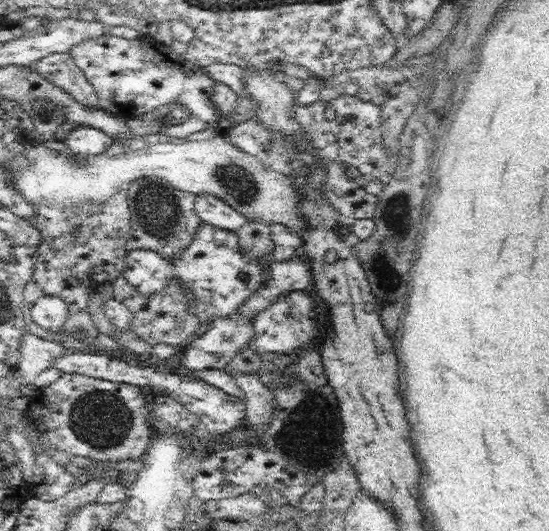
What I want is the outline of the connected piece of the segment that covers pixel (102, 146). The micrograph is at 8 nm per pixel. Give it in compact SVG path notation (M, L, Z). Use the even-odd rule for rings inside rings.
M78 124L67 128L72 128L72 132L62 141L76 155L99 155L107 152L113 143L110 135L94 127Z

